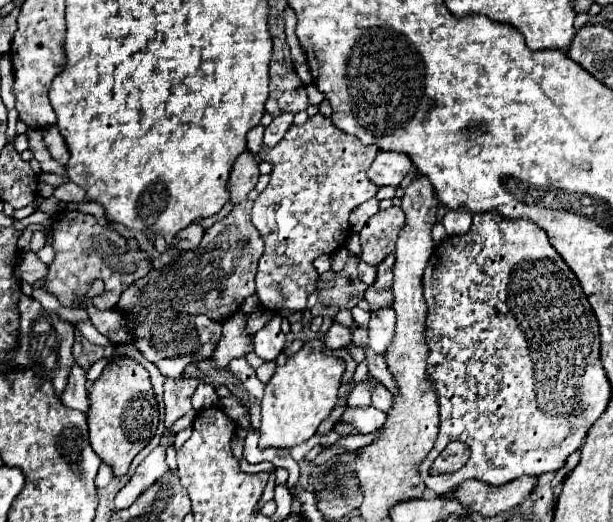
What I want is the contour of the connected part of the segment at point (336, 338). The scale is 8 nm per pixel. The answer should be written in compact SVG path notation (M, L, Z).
M334 323L324 335L324 341L326 341L326 347L330 349L344 349L346 345L352 343L352 331L340 323Z

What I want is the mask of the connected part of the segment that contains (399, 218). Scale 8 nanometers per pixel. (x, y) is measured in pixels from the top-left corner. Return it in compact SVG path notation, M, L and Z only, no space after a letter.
M390 207L376 213L366 227L360 231L362 255L360 259L368 265L382 263L396 249L396 239L404 227L404 211L400 207Z

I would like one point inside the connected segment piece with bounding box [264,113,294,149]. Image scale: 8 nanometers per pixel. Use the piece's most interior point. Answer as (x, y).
(277, 129)

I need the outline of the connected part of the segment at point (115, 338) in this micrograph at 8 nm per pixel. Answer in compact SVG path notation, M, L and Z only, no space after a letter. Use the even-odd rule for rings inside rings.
M92 303L86 305L86 311L90 315L90 323L102 333L106 335L112 343L122 343L122 341L130 341L128 333L126 333L126 323L122 319L122 315L116 309L108 309L108 311L100 311L96 309Z

